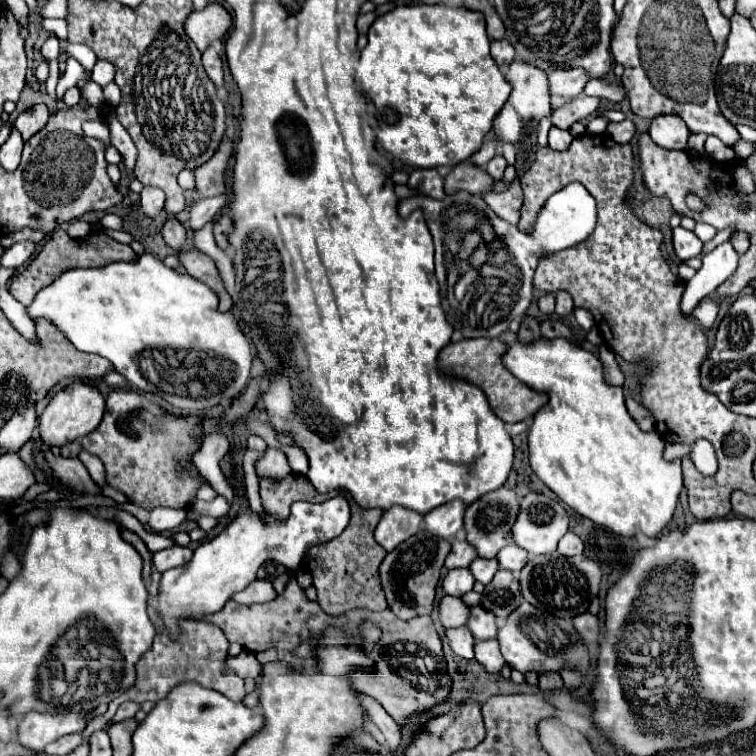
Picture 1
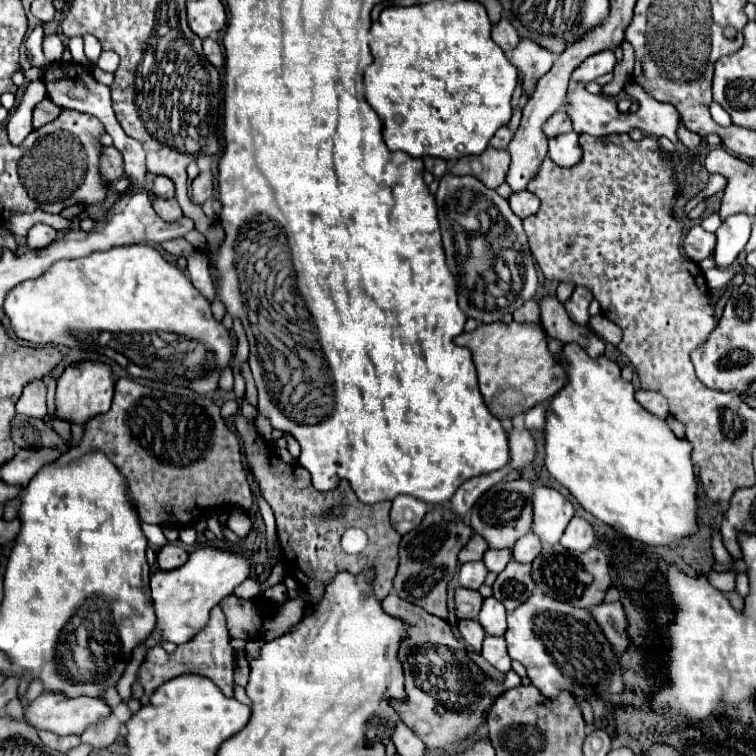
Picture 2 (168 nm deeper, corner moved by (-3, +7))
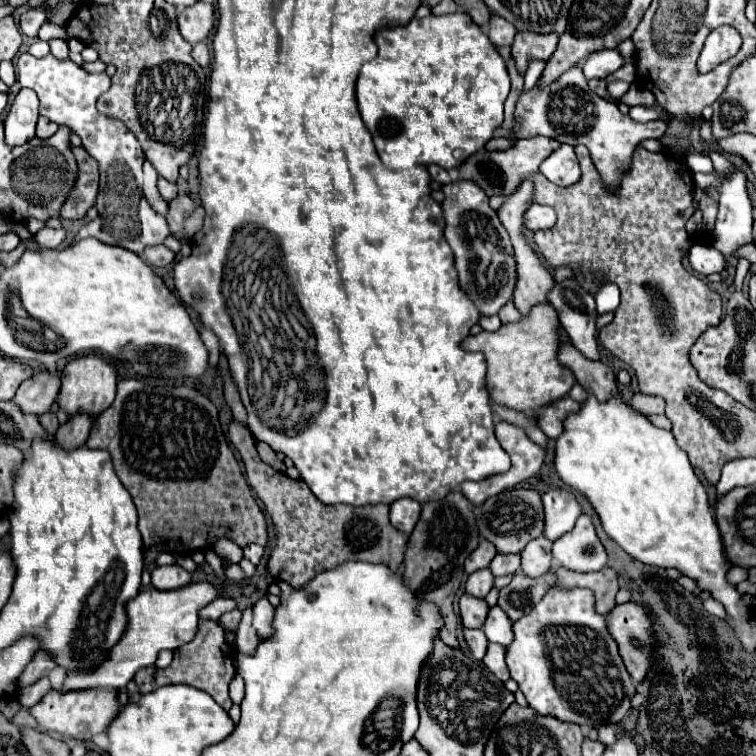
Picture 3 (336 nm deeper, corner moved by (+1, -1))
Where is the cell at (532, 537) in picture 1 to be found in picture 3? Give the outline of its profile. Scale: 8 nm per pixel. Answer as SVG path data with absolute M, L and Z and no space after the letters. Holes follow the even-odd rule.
M555 488L543 494L545 506L545 532L549 540L557 540L561 534L569 532L577 518L581 516L581 504L569 488Z

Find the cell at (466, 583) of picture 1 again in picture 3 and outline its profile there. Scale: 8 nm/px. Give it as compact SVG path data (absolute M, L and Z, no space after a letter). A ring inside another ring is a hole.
M483 568L483 570L477 570L469 576L467 584L465 584L465 590L467 594L471 596L477 596L477 598L485 598L489 594L489 590L493 588L493 580L495 576L491 574L489 568Z

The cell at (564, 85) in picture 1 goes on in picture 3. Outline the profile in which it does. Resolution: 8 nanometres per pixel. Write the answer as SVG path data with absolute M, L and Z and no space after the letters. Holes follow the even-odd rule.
M617 48L613 50L597 50L593 54L589 54L583 60L583 74L587 80L591 78L607 78L609 74L613 74L615 70L619 70L623 66L623 56L619 54Z

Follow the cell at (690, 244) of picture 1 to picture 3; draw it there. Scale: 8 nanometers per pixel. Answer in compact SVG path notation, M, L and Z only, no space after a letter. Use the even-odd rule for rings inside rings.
M697 242L693 244L693 248L689 250L689 264L697 274L709 276L713 272L723 272L727 266L725 256L719 254L719 250L715 250L711 244L703 244Z

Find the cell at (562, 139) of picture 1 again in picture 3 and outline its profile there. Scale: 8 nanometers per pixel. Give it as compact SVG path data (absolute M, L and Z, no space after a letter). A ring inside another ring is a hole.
M571 146L557 148L539 168L539 172L557 186L571 186L577 184L581 178L581 170L577 166L577 158Z

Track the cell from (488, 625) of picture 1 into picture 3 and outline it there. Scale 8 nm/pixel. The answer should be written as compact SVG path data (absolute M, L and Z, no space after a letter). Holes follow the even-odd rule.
M493 606L489 610L489 616L487 616L485 624L483 624L483 632L485 632L489 642L499 642L503 646L509 646L513 642L511 620L499 606Z

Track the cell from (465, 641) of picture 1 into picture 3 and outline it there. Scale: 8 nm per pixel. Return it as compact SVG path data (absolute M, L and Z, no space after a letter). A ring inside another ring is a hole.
M465 628L463 634L465 634L465 640L467 640L469 650L473 652L473 656L475 656L477 660L481 660L481 658L485 656L487 644L489 644L489 640L487 640L485 634L483 634L483 630L467 630L467 628Z

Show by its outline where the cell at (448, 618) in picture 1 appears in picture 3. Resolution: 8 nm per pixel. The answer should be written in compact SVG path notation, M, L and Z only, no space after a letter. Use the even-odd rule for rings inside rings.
M463 594L459 600L459 610L461 610L461 622L465 628L481 628L487 614L489 614L489 606L485 600Z

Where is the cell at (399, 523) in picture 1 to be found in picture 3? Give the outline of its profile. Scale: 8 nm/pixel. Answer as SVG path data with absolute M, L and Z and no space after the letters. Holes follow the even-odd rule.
M399 498L397 502L391 504L391 522L393 526L397 526L397 530L405 534L411 534L419 514L421 514L421 504L413 498Z

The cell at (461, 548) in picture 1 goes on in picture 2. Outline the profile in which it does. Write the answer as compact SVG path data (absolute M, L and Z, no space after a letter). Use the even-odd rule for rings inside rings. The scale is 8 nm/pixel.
M473 534L469 538L469 542L465 544L465 548L459 552L459 562L465 564L465 562L471 562L471 560L481 560L487 548L489 548L487 542L479 534Z

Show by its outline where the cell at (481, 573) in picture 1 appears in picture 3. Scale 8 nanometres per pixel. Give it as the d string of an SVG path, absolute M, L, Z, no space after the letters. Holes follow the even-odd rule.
M497 554L491 562L491 572L495 576L505 576L505 574L515 574L521 566L521 556L519 554Z

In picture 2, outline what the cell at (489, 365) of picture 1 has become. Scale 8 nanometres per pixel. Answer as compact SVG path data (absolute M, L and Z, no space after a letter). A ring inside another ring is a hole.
M495 322L479 326L473 332L463 332L453 342L471 350L479 374L479 390L495 418L513 418L523 414L539 402L553 398L567 382L563 366L559 366L547 350L545 334L537 324Z

